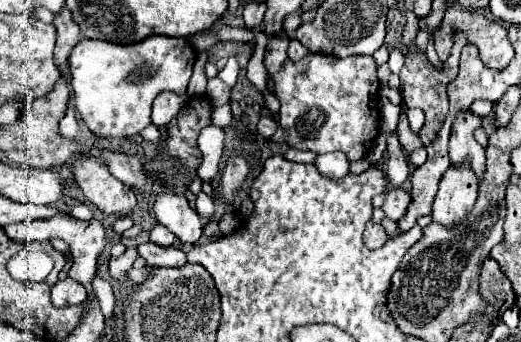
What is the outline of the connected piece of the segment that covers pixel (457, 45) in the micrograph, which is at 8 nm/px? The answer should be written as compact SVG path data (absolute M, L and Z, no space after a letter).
M454 31L454 45L452 45L452 51L450 51L450 57L442 63L442 69L436 69L428 59L426 55L412 47L408 49L406 57L404 57L404 67L400 71L400 93L402 93L402 99L406 105L410 107L420 107L426 115L426 123L424 127L420 129L418 137L424 145L430 145L436 137L436 133L440 131L446 115L448 115L448 95L446 95L446 85L458 75L458 59L460 59L460 51L462 47L466 45L466 37L460 35L460 31Z

